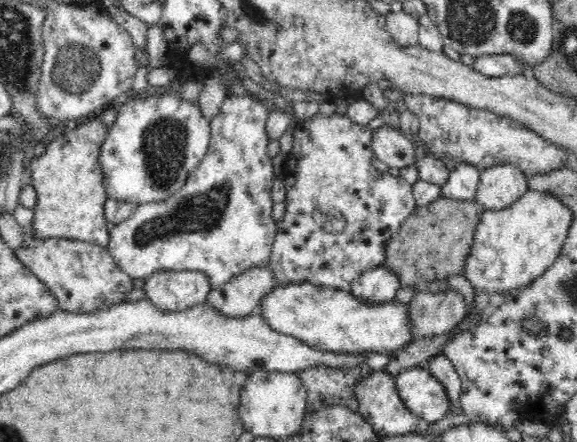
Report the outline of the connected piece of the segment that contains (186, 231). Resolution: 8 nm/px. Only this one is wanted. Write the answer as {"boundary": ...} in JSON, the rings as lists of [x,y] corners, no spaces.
{"boundary":[[[246,93],[228,96],[219,114],[210,120],[208,152],[189,174],[187,182],[167,200],[138,205],[127,220],[114,226],[105,247],[116,265],[131,279],[149,278],[153,273],[168,269],[187,269],[207,275],[211,289],[215,289],[231,282],[245,270],[270,264],[278,222],[272,217],[271,187],[277,176],[273,173],[273,161],[267,155],[270,142],[265,130],[268,114],[261,100]]]}

